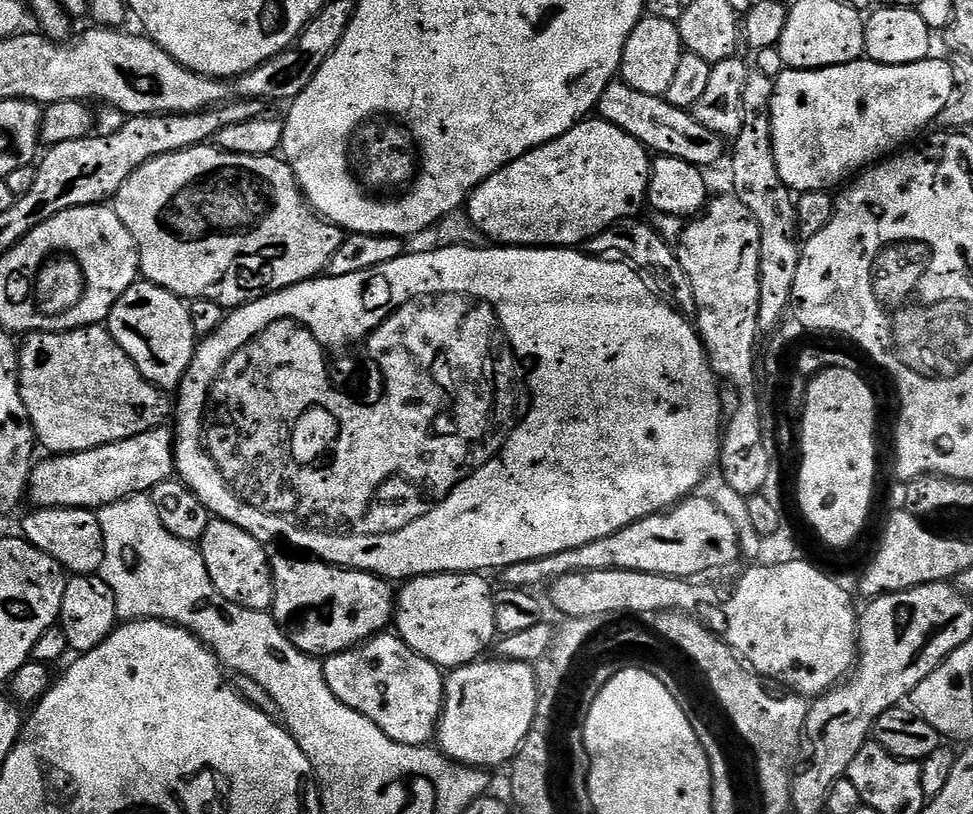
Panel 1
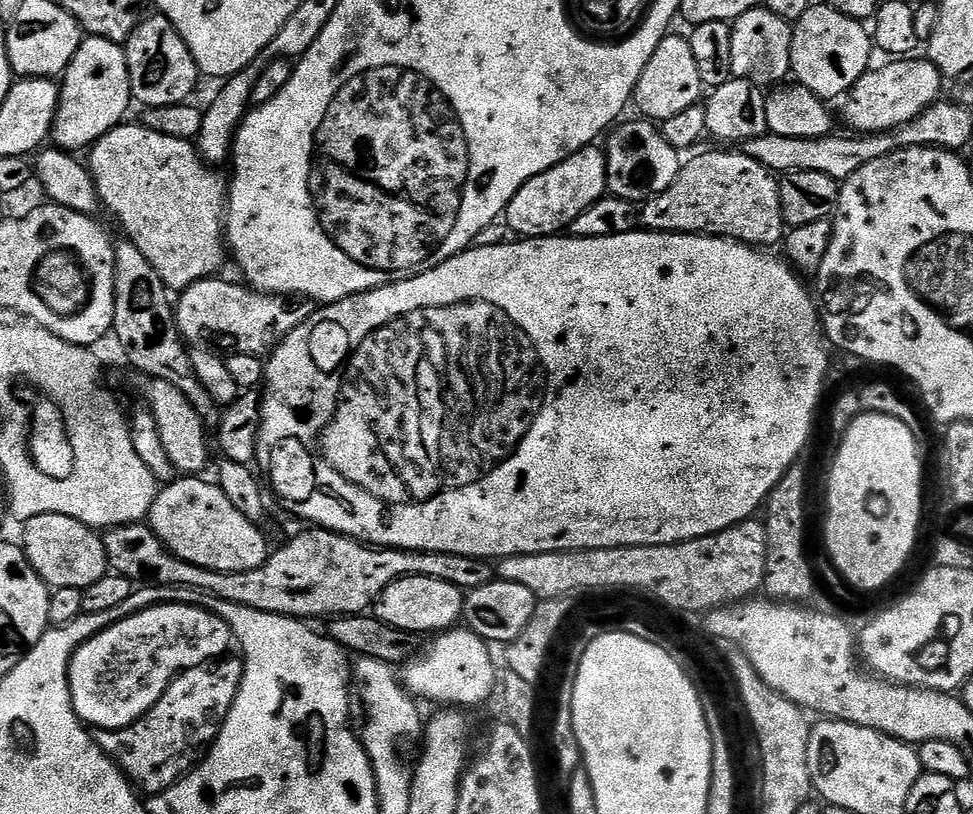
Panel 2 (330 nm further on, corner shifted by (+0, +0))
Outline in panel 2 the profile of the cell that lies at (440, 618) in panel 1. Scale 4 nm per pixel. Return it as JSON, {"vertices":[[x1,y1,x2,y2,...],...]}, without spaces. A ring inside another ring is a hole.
{"vertices":[[407,576,386,586,386,590,375,602,374,616,399,631,439,634,451,629,463,617,464,598,465,593,450,582,425,576]]}

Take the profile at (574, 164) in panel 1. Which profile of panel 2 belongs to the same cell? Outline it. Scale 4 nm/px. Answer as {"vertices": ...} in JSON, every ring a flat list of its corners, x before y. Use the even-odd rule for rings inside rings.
{"vertices":[[589,146,570,154,550,170,530,178,514,194,506,209,506,223,520,238,554,236,571,229,574,218,594,202,605,199,608,192,606,152,603,147]]}

